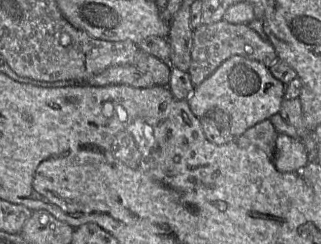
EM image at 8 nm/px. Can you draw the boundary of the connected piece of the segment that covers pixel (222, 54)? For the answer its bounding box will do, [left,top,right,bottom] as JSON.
[187,20,279,87]

